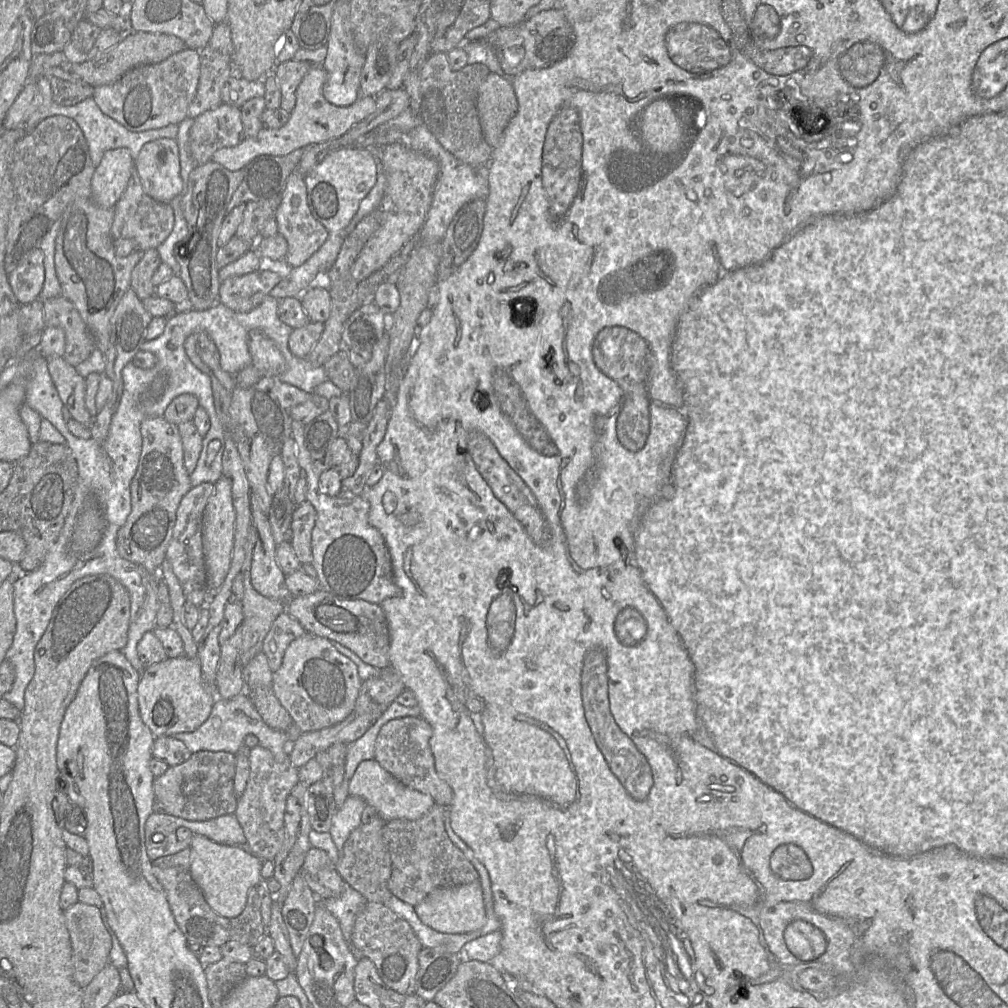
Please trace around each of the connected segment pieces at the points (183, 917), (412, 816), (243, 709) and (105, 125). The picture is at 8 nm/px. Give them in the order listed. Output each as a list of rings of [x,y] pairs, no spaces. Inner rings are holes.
[[[190,847],[152,861],[153,874],[163,886],[175,921],[188,942],[198,943],[202,947],[220,947],[229,941],[237,941],[253,948],[267,934],[261,915],[261,898],[256,886],[249,890],[243,912],[237,917],[226,918],[216,913],[206,902],[202,891],[192,879],[190,865]]]
[[[376,760],[362,761],[349,782],[349,796],[359,796],[367,805],[376,809],[377,815],[386,822],[395,819],[417,820],[424,816],[435,804],[433,798],[405,786]]]
[[[246,691],[231,699],[217,698],[210,716],[198,729],[193,732],[177,733],[171,737],[182,741],[192,754],[200,751],[223,751],[236,755],[243,747],[248,734],[255,735],[259,740],[258,745],[270,750],[277,761],[283,762],[288,759],[288,755],[284,752],[285,743],[289,740],[287,731],[269,727]]]
[[[42,76],[37,80],[37,85],[42,95],[42,103],[38,109],[31,114],[25,124],[25,128],[28,130],[33,130],[42,120],[54,115],[63,115],[73,119],[81,128],[85,136],[89,146],[91,160],[95,167],[100,164],[104,154],[112,149],[128,149],[132,159],[135,161],[138,158],[142,147],[146,143],[160,138],[177,140],[179,131],[179,126],[177,124],[171,124],[163,128],[147,130],[143,132],[132,132],[114,119],[105,115],[92,97],[89,97],[73,106],[61,106],[54,102],[50,82],[45,76]]]

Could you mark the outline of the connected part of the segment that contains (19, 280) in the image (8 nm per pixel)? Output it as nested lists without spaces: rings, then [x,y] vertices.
[[[34,249],[28,253],[17,267],[8,273],[9,283],[18,301],[24,305],[40,297],[44,280],[44,253]]]

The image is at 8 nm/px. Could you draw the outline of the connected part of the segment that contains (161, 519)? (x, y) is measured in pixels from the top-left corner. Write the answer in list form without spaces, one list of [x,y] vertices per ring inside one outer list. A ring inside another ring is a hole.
[[[148,417],[140,426],[142,450],[136,473],[130,484],[131,512],[117,534],[117,548],[122,558],[158,575],[172,539],[176,512],[182,498],[192,488],[184,466],[184,454],[177,425],[162,417]]]

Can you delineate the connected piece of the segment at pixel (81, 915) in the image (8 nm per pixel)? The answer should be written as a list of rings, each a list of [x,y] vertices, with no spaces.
[[[78,901],[64,910],[64,916],[72,945],[74,979],[84,989],[110,962],[112,938],[102,921],[100,909],[95,905]]]

